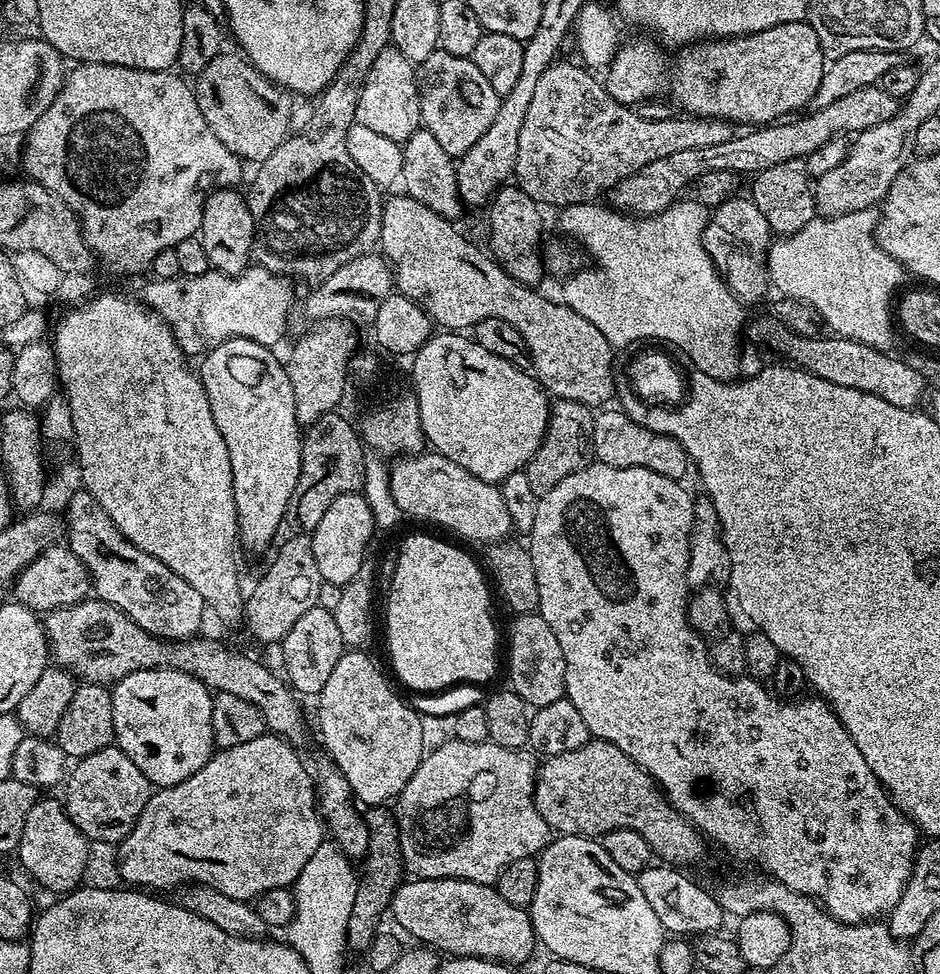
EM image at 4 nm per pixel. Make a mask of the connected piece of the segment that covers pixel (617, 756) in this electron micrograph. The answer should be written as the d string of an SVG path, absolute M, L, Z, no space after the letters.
M592 738L586 746L578 746L578 750L547 757L536 773L534 802L549 829L566 836L603 838L615 828L635 830L646 838L665 865L688 866L684 864L692 864L704 856L704 837L669 802L656 779L622 754L618 746L605 740Z

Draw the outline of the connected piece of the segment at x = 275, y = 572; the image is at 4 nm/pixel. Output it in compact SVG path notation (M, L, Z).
M292 534L277 550L276 557L269 562L268 569L261 574L252 592L250 588L247 593L244 614L253 638L264 644L279 645L284 636L290 634L290 626L294 626L306 610L317 607L321 583L311 535Z

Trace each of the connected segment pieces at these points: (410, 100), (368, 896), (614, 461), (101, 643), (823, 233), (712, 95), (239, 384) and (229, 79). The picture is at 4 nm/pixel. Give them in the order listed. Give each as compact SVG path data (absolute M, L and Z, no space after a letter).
M389 46L374 58L374 66L370 66L370 74L362 82L362 90L358 94L356 107L356 123L367 126L377 134L390 138L390 142L403 145L410 134L421 128L420 99L418 98L418 82L416 81L417 65L402 54L395 46Z
M372 806L367 809L366 823L368 851L362 860L364 872L362 868L362 879L356 885L354 910L350 912L348 927L348 947L353 953L360 954L367 953L372 937L381 927L380 919L389 911L392 893L400 887L406 872L404 860L400 857L400 830L396 827L395 815L387 807Z
M600 410L595 413L596 421L592 427L592 455L597 461L606 466L618 466L619 468L645 468L646 470L654 470L654 474L662 474L666 478L671 480L683 481L685 479L684 475L690 472L690 461L688 458L688 451L684 449L681 444L674 439L672 436L667 436L666 434L658 434L654 430L650 430L646 426L642 426L638 422L634 422L634 418L630 418L627 412L623 410L615 410L616 412L604 412L608 410Z
M99 598L79 600L77 604L67 604L65 608L53 608L43 621L51 659L65 672L75 676L77 681L112 686L117 680L138 670L177 668L198 678L209 690L246 698L264 715L265 729L293 746L300 746L308 732L304 725L304 712L300 709L301 701L286 683L285 677L275 676L262 661L244 652L235 652L224 644L201 638L172 643L160 640L142 630L125 612Z
M868 208L858 210L854 213L844 213L841 216L830 216L827 218L817 218L811 220L809 224L802 230L798 230L793 236L785 236L777 239L771 245L768 252L768 279L771 280L771 287L776 288L784 296L789 296L792 300L801 300L804 304L809 304L810 307L816 308L816 312L829 324L831 331L837 336L844 336L848 340L861 340L866 346L874 346L880 352L889 351L892 344L892 324L894 326L894 299L892 295L896 292L896 287L900 284L900 279L906 276L905 269L900 267L899 262L894 258L890 258L890 254L886 254L886 250L882 250L882 246L876 240L876 221L877 213L873 209Z
M804 20L770 26L770 30L745 36L705 38L687 45L681 52L684 53L676 60L676 81L672 84L672 92L680 99L681 106L685 108L683 111L693 117L728 120L736 126L775 124L807 109L822 82L826 67L818 34L814 34Z
M244 337L230 338L222 342L218 347L210 351L199 361L198 375L206 390L206 398L210 398L210 414L214 414L214 422L218 425L218 434L222 434L222 442L226 442L226 450L230 450L230 470L234 478L234 506L236 507L236 521L238 522L238 544L241 549L248 552L260 552L272 540L272 535L279 530L280 524L285 523L288 503L294 494L294 486L298 486L298 474L300 473L300 446L302 443L302 426L296 417L294 410L294 389L290 387L288 370L283 359L275 356L276 353L271 347L259 345Z
M221 51L210 66L195 77L198 110L202 110L206 126L214 130L218 142L222 142L226 150L239 156L241 161L259 162L270 158L270 154L274 154L274 150L278 150L280 143L290 135L290 96L265 78L243 55L228 51Z

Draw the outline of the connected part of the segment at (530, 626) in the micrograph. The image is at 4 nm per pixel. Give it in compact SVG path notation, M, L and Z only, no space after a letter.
M520 614L512 624L512 633L508 636L508 680L510 688L533 709L550 706L550 702L565 699L566 658L562 658L562 646L558 646L558 638L554 638L554 630L539 614Z

